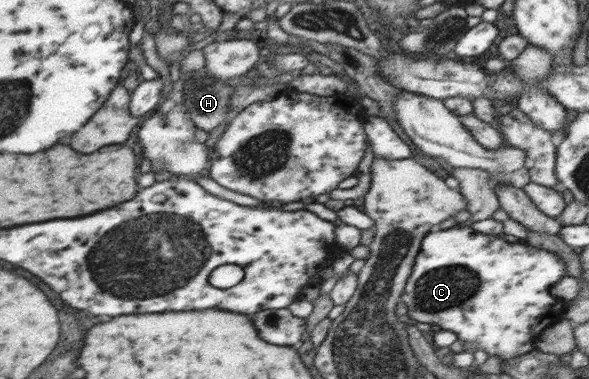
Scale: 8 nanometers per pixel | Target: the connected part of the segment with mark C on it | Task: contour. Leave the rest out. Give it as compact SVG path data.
M469 223L457 224L448 230L436 228L424 236L401 302L406 305L407 315L414 323L426 322L437 329L454 332L466 352L474 354L480 349L489 356L510 360L534 350L533 340L563 317L566 301L552 296L551 288L564 277L566 264L554 252L527 243L510 244L503 236L475 232Z

